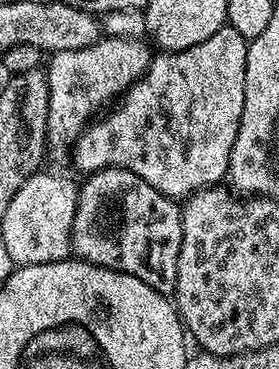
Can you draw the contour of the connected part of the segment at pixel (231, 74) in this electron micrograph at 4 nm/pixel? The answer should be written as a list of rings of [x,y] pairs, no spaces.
[[[227,23],[197,46],[176,52],[157,52],[148,64],[147,73],[123,93],[114,107],[97,116],[77,136],[81,137],[72,149],[73,163],[84,175],[103,169],[129,169],[138,179],[146,179],[150,187],[173,199],[186,199],[199,189],[223,182],[242,119],[242,103],[246,99],[247,54],[248,42]]]

